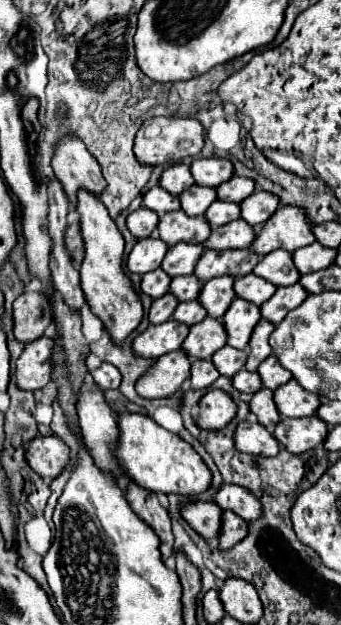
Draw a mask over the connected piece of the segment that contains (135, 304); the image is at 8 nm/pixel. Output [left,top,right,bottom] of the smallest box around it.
[66,193,144,345]

